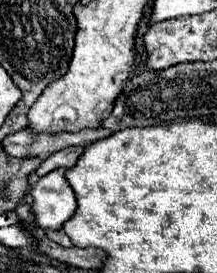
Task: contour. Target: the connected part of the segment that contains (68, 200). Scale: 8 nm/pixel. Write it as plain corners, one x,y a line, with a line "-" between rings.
64,168
42,176
30,190
32,210
40,228
62,228
62,224
76,212
76,196
64,178

